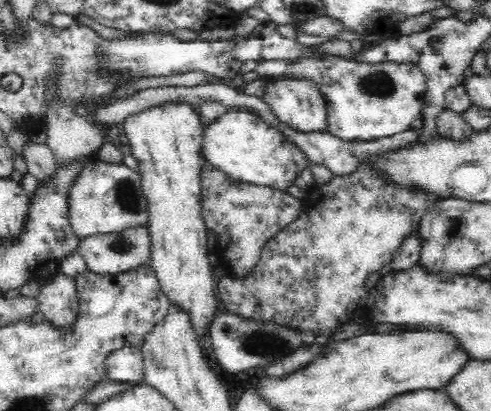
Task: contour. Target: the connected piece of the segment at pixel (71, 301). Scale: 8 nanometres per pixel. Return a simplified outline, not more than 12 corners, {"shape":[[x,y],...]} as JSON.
{"shape":[[57,272],[41,282],[40,313],[55,329],[75,327],[73,279]]}

